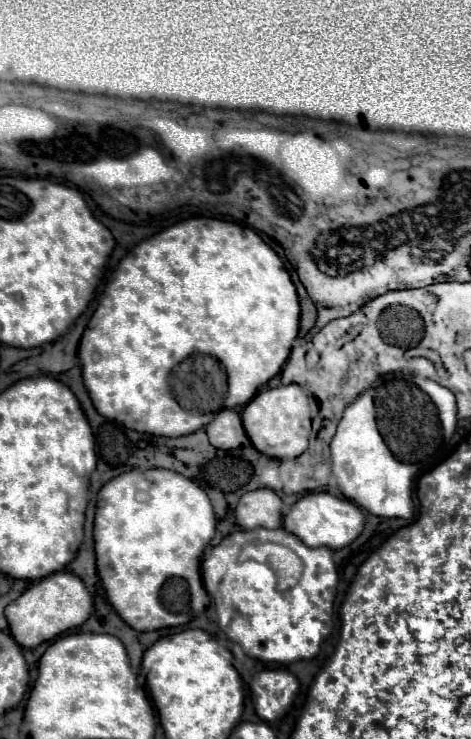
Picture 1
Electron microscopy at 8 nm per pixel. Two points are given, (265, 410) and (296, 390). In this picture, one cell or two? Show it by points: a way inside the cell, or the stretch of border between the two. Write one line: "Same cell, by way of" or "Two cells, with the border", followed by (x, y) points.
Same cell, by way of (272, 399)

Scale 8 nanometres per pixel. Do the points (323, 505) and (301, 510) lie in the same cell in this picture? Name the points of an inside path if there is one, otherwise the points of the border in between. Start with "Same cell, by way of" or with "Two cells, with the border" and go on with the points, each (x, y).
Same cell, by way of (316, 498)

